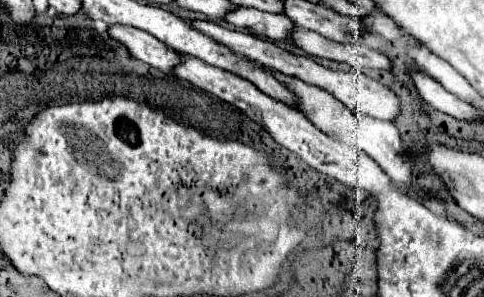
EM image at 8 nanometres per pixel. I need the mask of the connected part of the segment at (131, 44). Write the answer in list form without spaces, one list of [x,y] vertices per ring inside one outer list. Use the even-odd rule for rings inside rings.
[[[109,26],[111,38],[125,44],[127,50],[141,62],[149,64],[155,70],[165,74],[173,74],[173,68],[181,62],[181,54],[159,42],[155,36],[131,28],[131,26]]]

